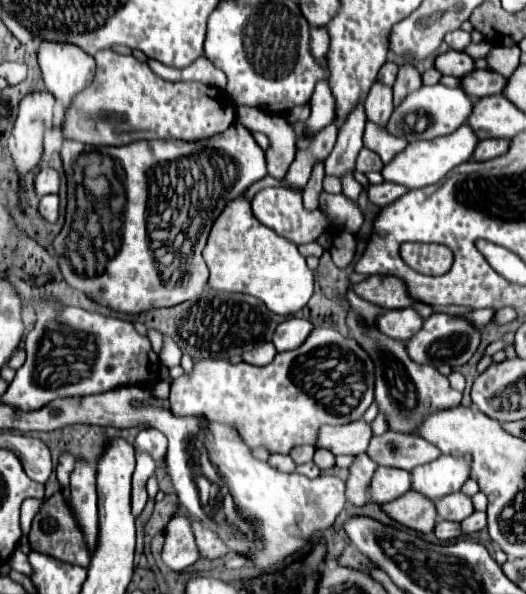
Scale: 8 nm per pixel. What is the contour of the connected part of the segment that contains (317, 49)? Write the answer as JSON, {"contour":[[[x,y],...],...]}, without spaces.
{"contour":[[[313,27],[311,29],[311,41],[309,41],[309,51],[313,53],[315,59],[323,59],[329,49],[329,35],[325,27]]]}

